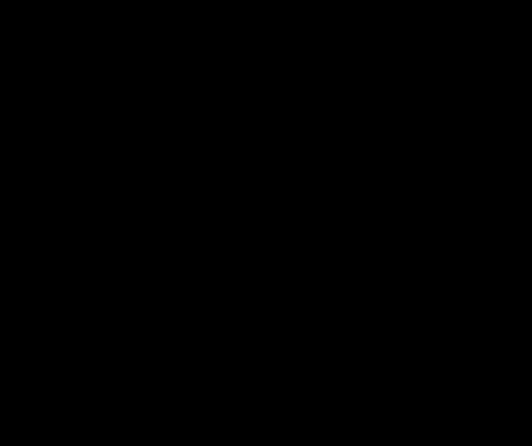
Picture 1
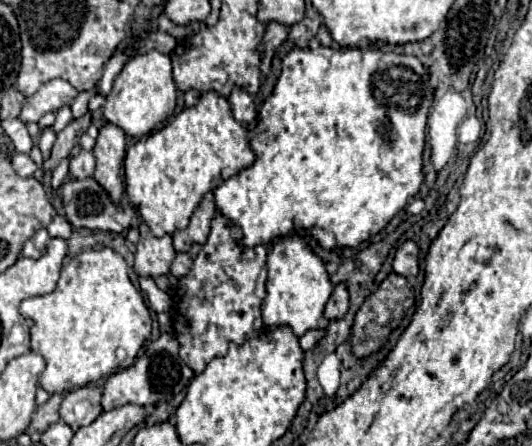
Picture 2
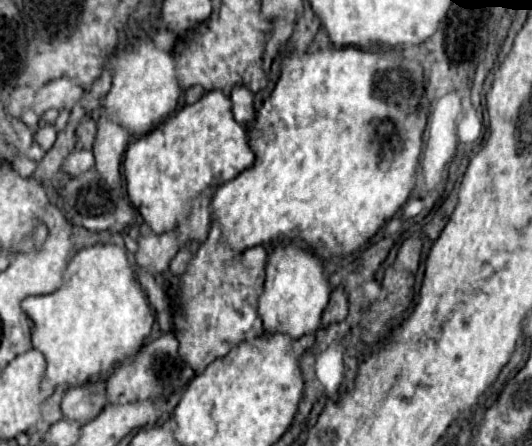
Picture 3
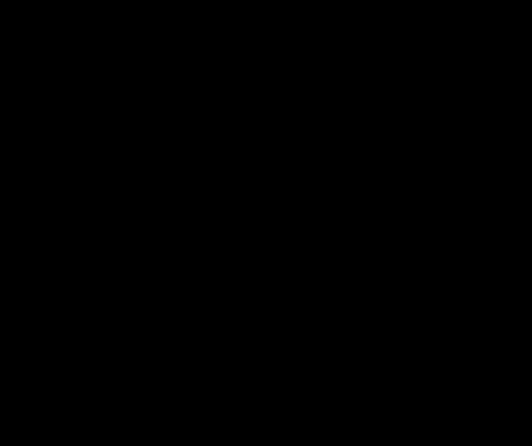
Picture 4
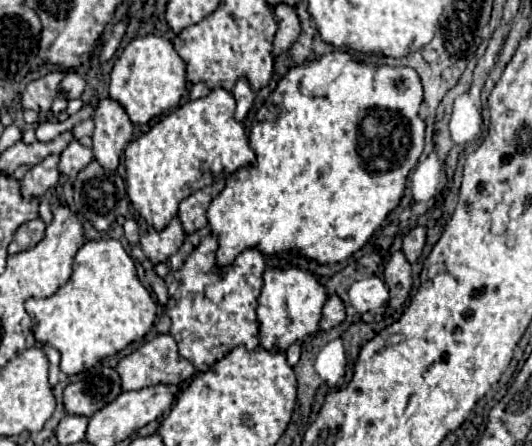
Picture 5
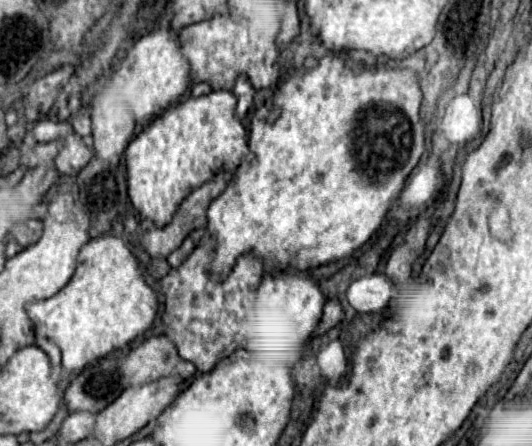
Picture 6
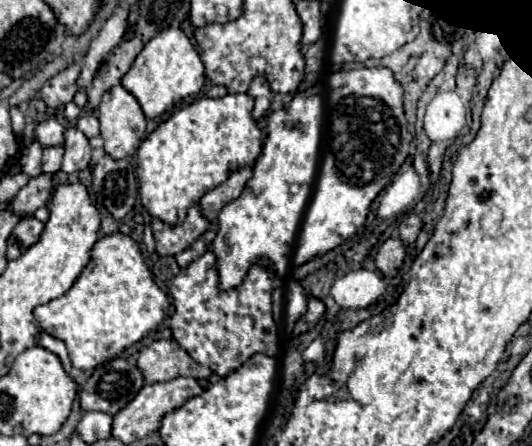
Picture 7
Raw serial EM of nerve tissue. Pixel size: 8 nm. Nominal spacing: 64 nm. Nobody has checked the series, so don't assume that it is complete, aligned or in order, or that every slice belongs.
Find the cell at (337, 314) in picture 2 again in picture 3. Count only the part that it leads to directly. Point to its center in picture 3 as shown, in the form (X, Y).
(337, 312)

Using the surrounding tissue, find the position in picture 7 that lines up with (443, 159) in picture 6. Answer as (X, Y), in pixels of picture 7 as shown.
(432, 156)

